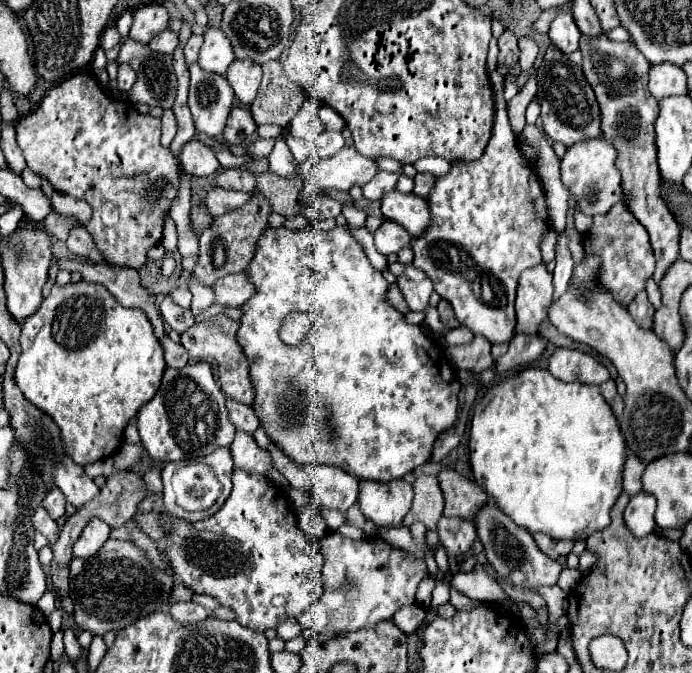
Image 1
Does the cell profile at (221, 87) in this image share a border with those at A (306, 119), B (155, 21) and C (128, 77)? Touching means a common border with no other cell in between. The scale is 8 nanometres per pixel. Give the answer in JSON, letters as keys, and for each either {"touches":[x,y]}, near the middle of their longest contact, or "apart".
{"A":"apart","B":"apart","C":"apart"}

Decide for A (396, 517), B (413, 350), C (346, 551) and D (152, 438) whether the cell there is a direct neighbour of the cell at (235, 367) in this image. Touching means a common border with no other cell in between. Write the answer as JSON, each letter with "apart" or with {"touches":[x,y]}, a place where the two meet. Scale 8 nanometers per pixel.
{"A":"apart","B":{"touches":[247,360]},"C":"apart","D":{"touches":[221,388]}}

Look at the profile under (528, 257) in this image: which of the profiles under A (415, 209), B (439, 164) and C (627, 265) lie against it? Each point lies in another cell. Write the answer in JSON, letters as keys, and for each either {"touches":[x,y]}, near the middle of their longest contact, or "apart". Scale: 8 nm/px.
{"A":{"touches":[429,219]},"B":{"touches":[444,172]},"C":"apart"}

